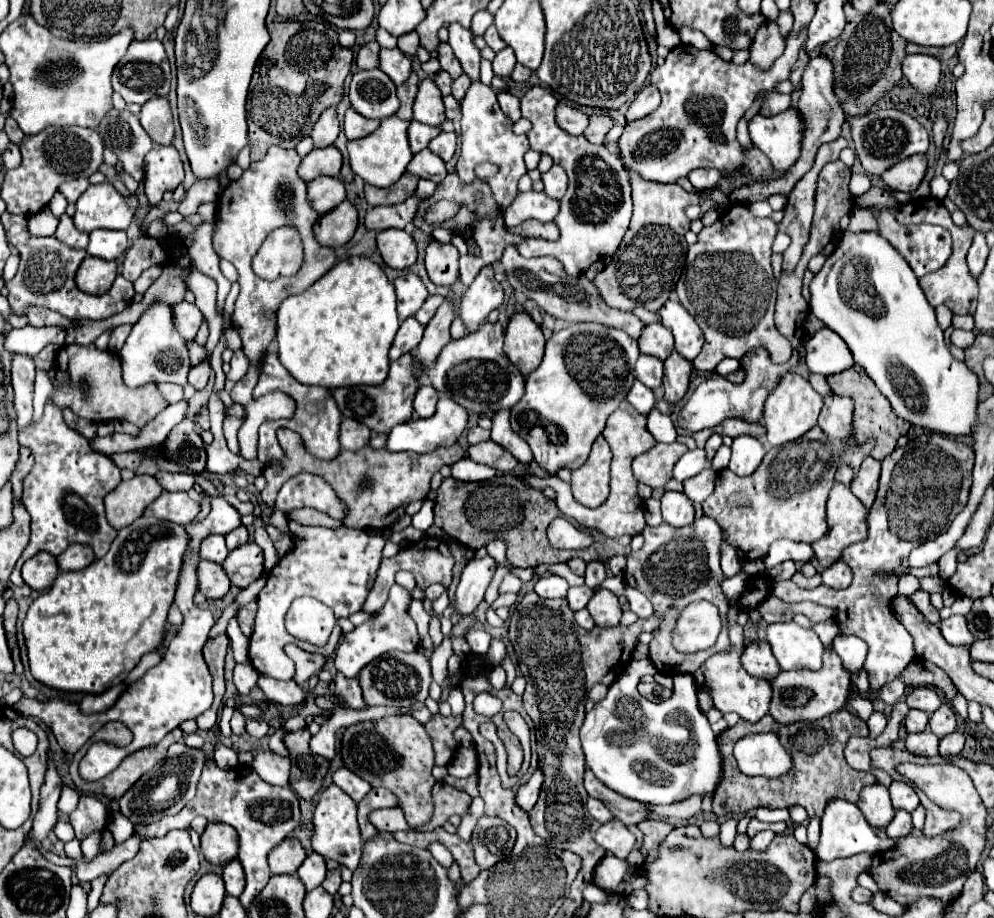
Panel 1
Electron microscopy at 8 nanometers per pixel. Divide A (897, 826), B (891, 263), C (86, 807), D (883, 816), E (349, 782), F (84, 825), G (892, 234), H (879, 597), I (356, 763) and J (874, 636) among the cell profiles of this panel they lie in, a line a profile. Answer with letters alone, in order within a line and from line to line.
A
B
C F
D
E
G
H J
I

